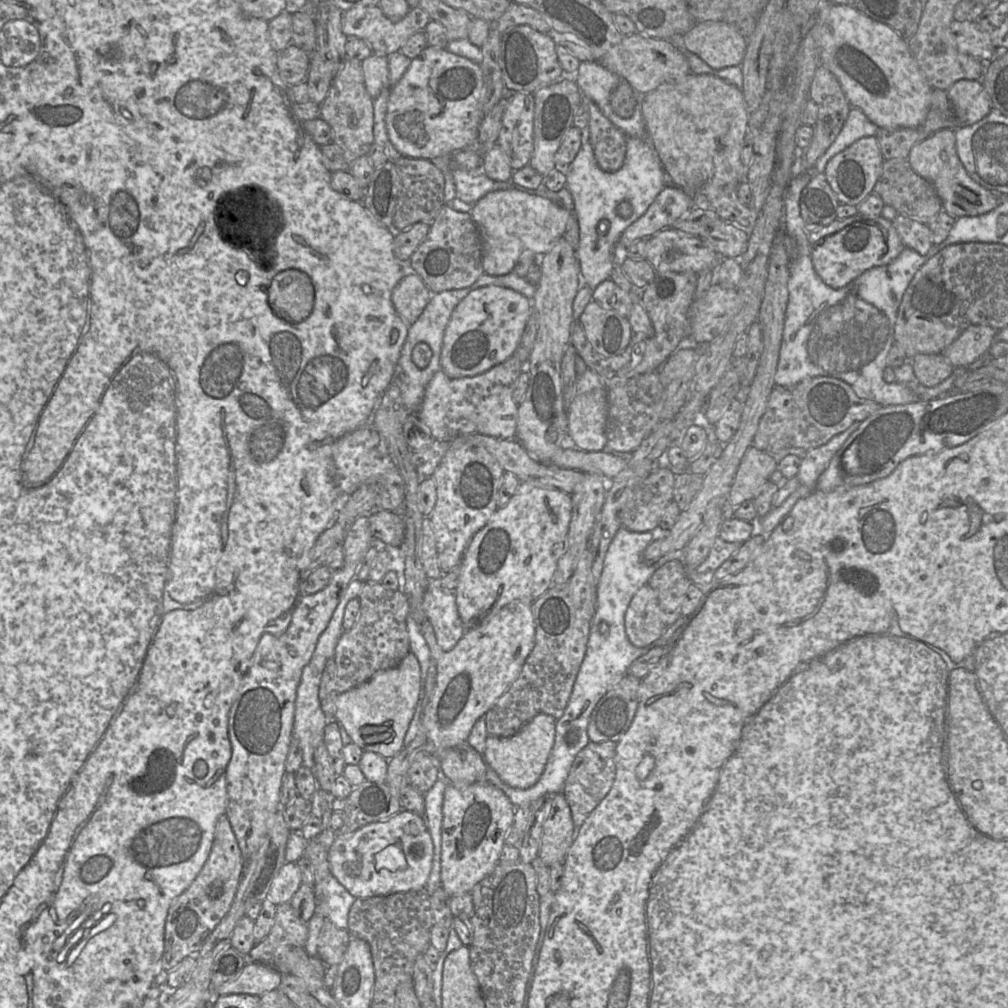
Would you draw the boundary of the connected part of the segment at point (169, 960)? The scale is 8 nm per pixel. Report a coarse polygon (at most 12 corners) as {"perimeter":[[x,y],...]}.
{"perimeter":[[226,815],[170,905],[159,987],[229,911],[244,860]]}

